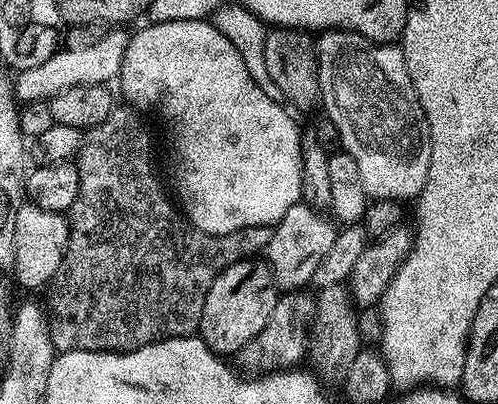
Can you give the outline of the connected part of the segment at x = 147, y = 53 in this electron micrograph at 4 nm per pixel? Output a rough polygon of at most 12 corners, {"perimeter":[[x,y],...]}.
{"perimeter":[[212,21],[145,24],[119,75],[173,133],[208,234],[301,202],[302,131]]}

